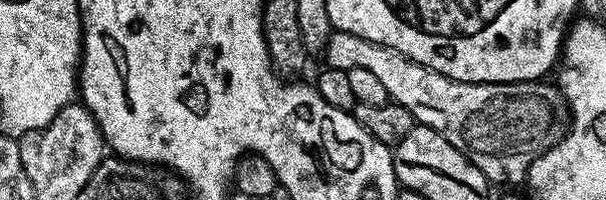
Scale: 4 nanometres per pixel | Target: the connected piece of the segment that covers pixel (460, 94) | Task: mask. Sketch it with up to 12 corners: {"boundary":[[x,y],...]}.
{"boundary":[[335,32],[331,70],[367,68],[490,183],[526,181],[569,106],[548,81],[452,82]]}

